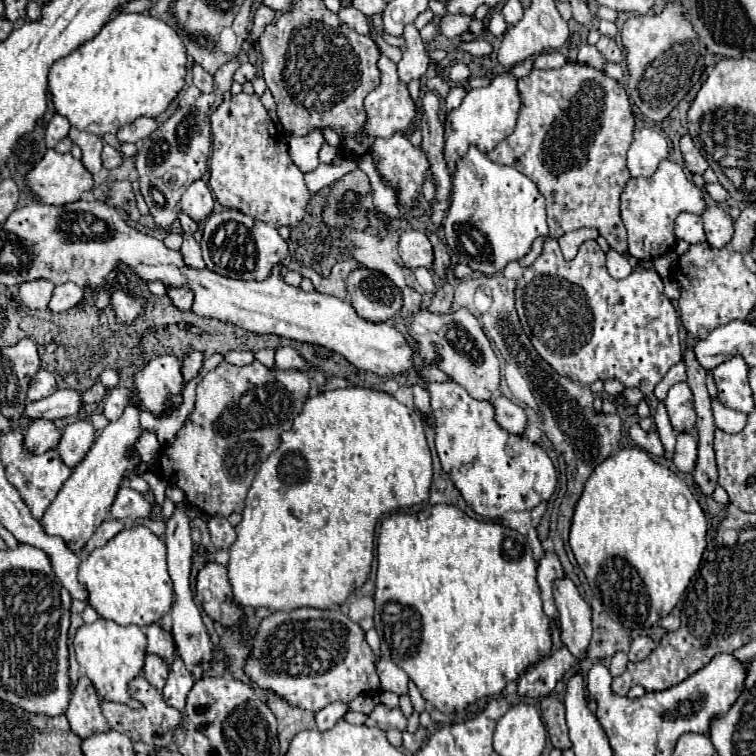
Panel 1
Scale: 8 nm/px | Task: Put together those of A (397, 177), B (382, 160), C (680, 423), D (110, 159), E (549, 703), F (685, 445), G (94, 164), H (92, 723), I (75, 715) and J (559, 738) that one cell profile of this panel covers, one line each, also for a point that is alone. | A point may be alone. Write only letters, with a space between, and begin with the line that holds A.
A B
C
D
E J
F
G
H I

